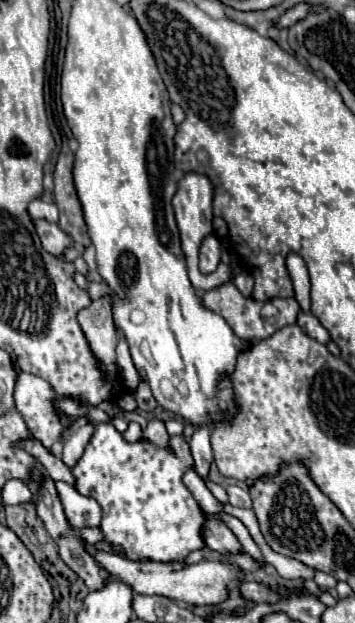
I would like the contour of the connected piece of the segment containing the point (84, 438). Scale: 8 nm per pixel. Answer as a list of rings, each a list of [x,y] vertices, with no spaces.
[[[76,419],[76,425],[72,425],[72,429],[68,429],[64,441],[62,441],[62,461],[72,467],[78,457],[82,455],[82,451],[86,449],[90,437],[94,433],[94,423],[92,421],[86,421],[84,425],[80,423],[80,419]]]

